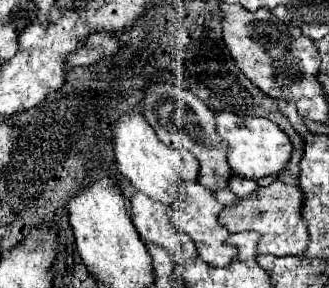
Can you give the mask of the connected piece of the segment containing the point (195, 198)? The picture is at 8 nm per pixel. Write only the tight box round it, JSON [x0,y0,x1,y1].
[171,182,237,266]

